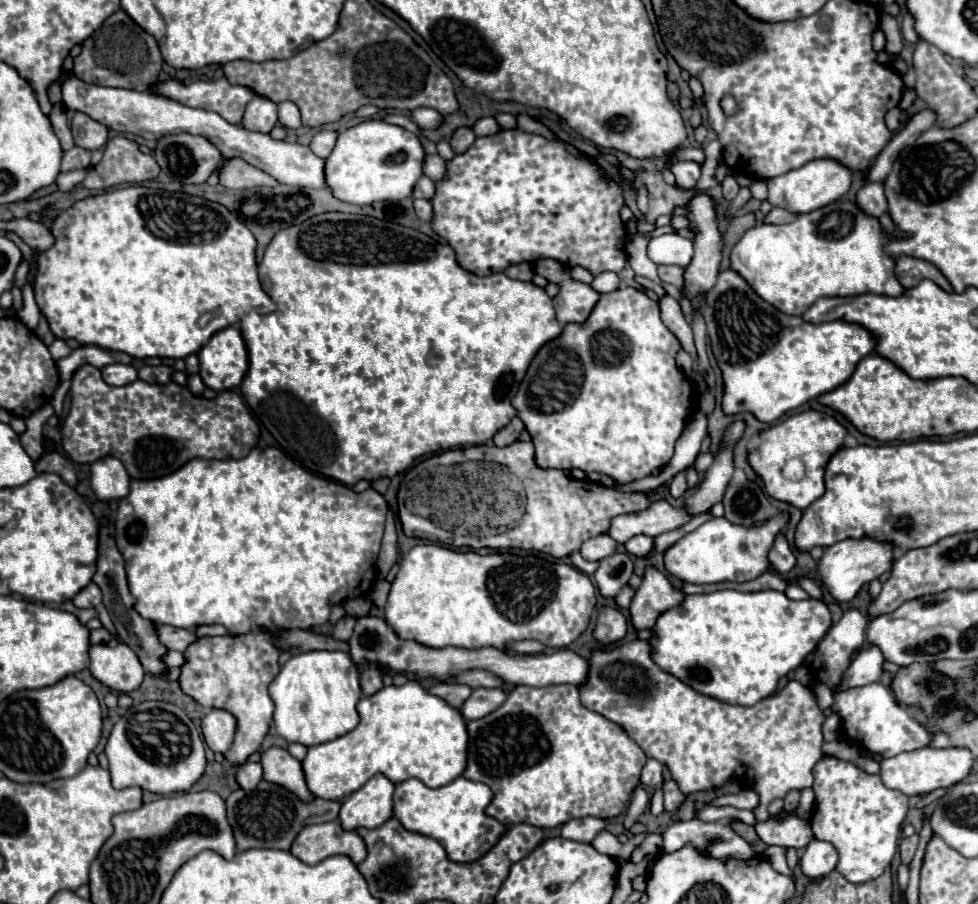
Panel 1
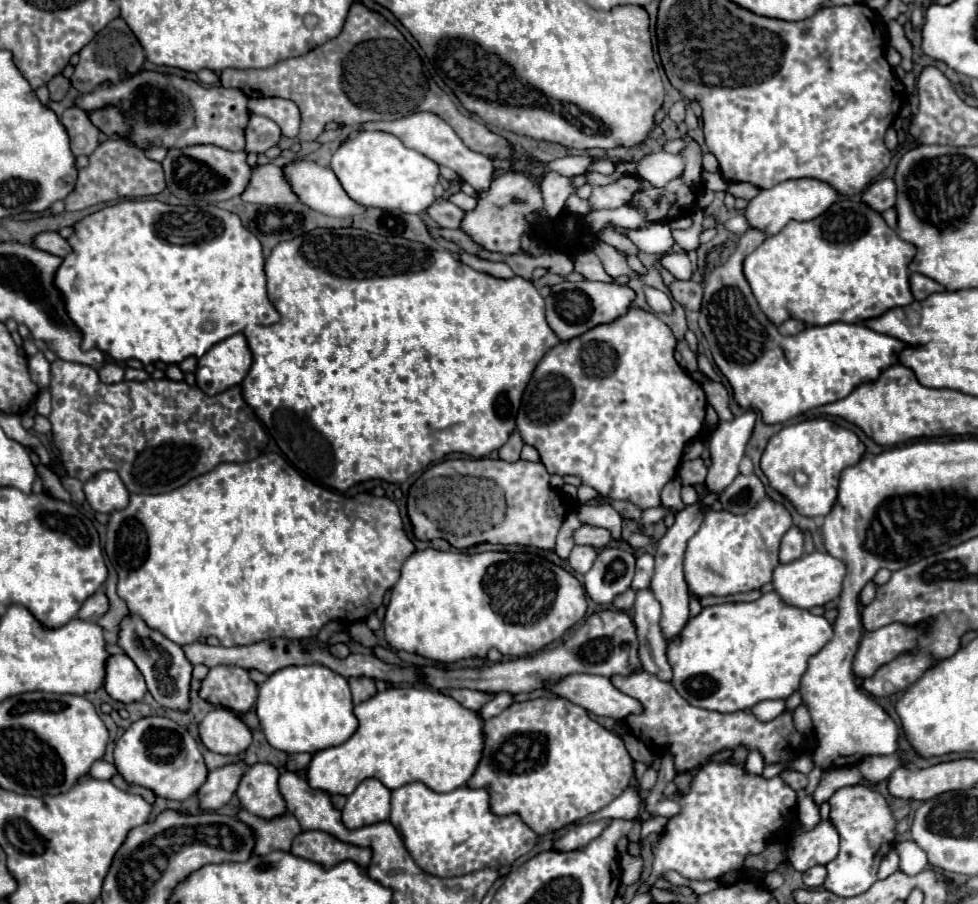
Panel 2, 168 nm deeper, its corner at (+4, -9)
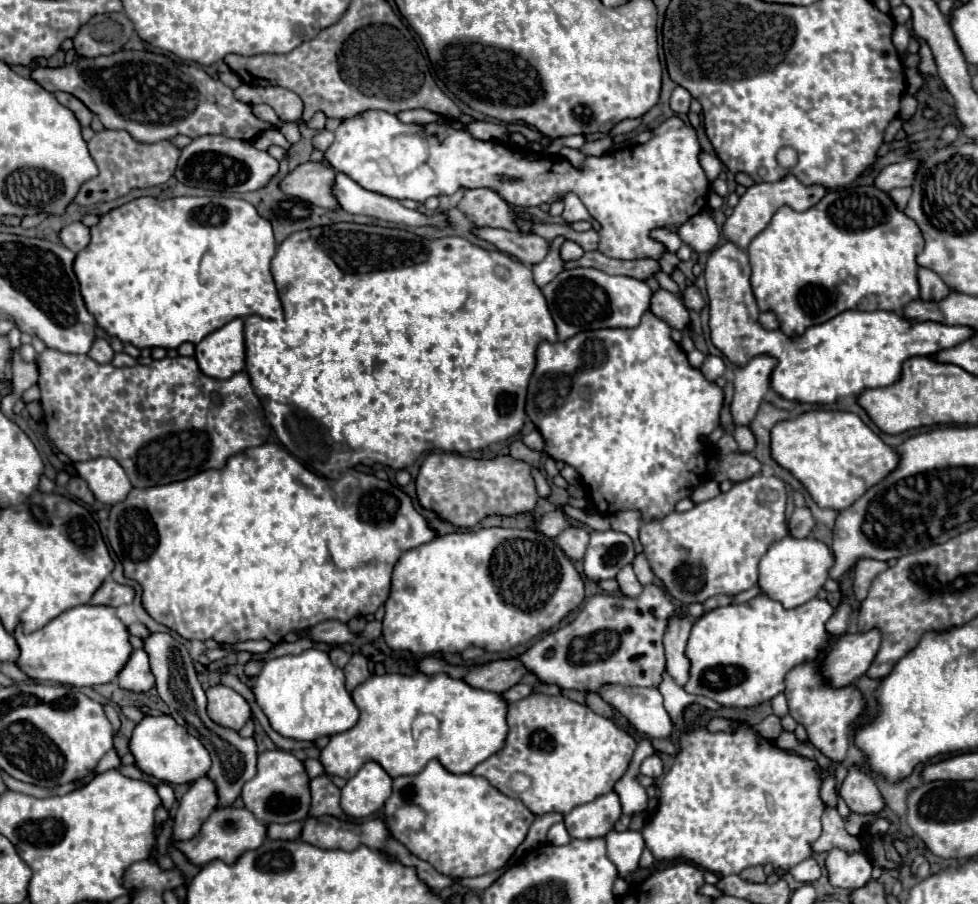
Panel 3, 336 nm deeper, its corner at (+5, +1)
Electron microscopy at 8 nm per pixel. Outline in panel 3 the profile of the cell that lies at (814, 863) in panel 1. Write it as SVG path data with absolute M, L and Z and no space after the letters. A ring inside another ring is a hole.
M806 858L804 862L796 864L790 874L794 876L794 880L798 880L800 884L812 884L820 878L820 866L814 858Z

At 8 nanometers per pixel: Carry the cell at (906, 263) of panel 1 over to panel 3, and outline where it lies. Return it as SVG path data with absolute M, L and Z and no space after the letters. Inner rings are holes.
M928 268L918 270L918 282L920 282L920 298L922 300L938 302L950 294L950 288L942 282L942 278Z

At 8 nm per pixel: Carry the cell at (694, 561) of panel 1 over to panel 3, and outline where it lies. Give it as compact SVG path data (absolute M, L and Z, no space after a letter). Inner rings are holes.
M756 474L754 478L734 484L728 492L722 492L708 502L696 504L688 512L672 512L662 520L652 520L640 526L640 544L656 580L668 590L672 598L684 606L694 602L702 604L716 594L736 596L738 592L752 588L758 580L760 558L766 554L770 544L782 540L788 534L786 500L786 486L780 478Z

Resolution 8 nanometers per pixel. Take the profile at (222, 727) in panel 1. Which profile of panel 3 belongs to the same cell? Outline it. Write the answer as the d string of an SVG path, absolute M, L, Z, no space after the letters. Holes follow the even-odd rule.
M212 686L206 690L208 696L208 716L226 728L240 730L250 720L248 702L228 686Z

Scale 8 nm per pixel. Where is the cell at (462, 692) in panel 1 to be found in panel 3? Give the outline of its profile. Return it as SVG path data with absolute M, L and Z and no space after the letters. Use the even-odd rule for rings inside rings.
M500 658L488 664L472 666L464 680L480 690L506 692L508 688L518 684L524 674L528 674L528 670L518 658Z

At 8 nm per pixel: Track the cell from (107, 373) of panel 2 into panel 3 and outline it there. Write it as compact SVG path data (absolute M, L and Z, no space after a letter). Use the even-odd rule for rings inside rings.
M96 338L96 340L94 340L94 344L92 344L92 348L90 348L90 352L88 352L88 356L90 356L92 360L100 362L100 364L106 364L106 362L110 362L110 360L112 360L114 350L110 348L110 344L108 344L106 340Z

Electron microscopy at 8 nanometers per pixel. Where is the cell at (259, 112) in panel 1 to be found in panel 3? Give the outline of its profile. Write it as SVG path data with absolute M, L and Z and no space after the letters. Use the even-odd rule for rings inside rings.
M256 104L256 106L252 106L252 110L254 110L254 114L256 114L260 120L270 122L270 124L274 124L276 128L282 126L282 120L276 116L276 112L274 112L270 106L266 106L266 104Z

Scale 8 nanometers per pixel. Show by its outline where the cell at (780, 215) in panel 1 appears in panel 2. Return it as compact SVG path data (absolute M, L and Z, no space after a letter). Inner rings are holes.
M749 228L739 238L739 246L731 254L731 258L709 274L703 304L699 310L699 328L709 342L717 368L731 384L735 402L745 410L755 408L757 412L761 412L765 424L781 424L811 408L845 398L861 382L875 380L883 368L889 368L897 362L897 356L905 348L905 344L893 336L869 330L863 324L845 324L845 322L833 322L827 326L809 326L797 336L781 334L779 328L757 306L751 288L743 276L743 258L751 254L765 238L767 234L763 230Z

